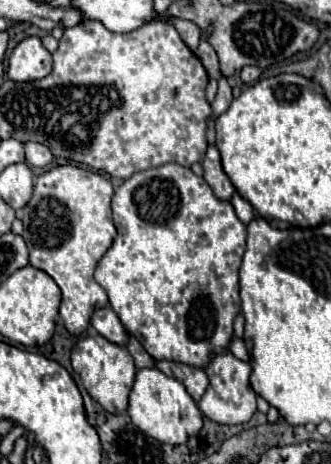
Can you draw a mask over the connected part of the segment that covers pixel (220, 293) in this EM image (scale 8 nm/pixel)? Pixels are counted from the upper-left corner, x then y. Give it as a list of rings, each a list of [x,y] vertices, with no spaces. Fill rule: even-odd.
[[[169,162],[151,170],[143,170],[127,178],[113,194],[113,220],[117,228],[117,238],[113,240],[113,246],[105,252],[105,256],[99,260],[97,270],[95,270],[95,280],[101,284],[109,296],[109,304],[123,322],[125,330],[133,334],[135,338],[141,340],[143,348],[155,358],[155,360],[173,360],[173,362],[183,362],[195,368],[205,368],[209,364],[211,354],[219,354],[229,348],[231,336],[233,336],[233,318],[239,312],[239,266],[243,260],[245,252],[245,224],[235,216],[235,210],[231,202],[217,200],[209,188],[209,184],[191,172],[191,168],[185,168],[181,164]]]

